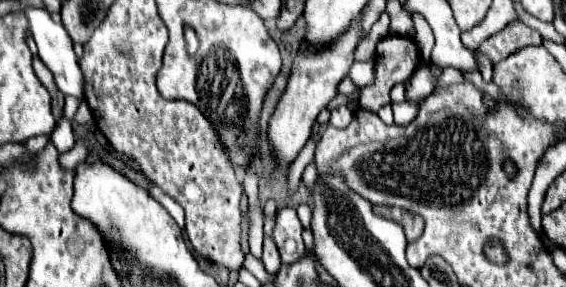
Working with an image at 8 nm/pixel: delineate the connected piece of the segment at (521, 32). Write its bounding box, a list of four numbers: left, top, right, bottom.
[476,22,542,64]

